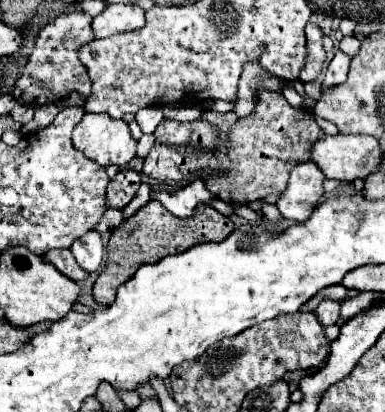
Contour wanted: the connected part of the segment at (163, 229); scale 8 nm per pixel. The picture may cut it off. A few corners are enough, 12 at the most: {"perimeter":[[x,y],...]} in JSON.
{"perimeter":[[150,200],[112,230],[94,300],[112,304],[140,264],[218,242],[234,222],[208,204],[178,218]]}

